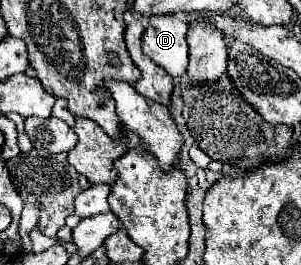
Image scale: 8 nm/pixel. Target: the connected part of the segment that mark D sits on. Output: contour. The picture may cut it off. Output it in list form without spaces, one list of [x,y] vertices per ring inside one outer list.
[[[180,16],[150,18],[142,34],[142,50],[148,58],[160,64],[172,78],[180,78],[188,70],[188,22]]]

